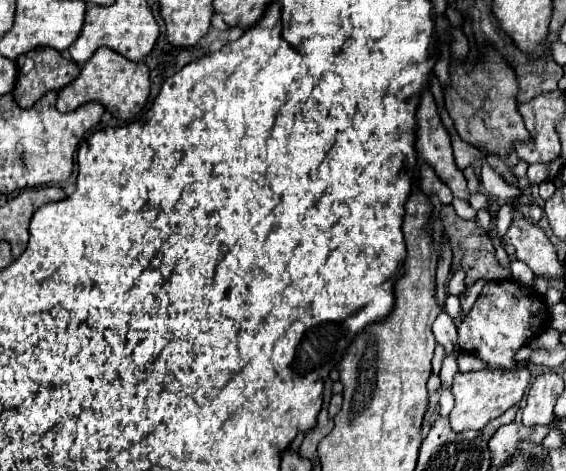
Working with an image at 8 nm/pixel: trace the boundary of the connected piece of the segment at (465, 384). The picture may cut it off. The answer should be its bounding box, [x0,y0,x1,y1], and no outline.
[449,368,531,432]

